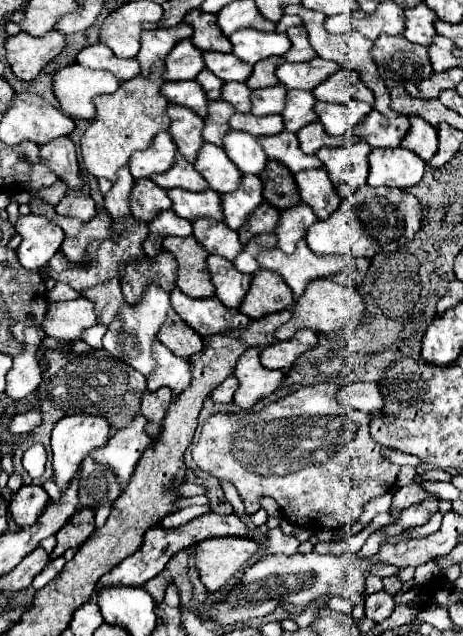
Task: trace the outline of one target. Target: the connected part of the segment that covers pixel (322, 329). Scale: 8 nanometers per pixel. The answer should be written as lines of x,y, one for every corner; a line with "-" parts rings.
316,279
306,287
304,295
296,301
292,321
288,321
286,325
282,325
276,331
276,339
278,341
288,341
302,327
310,329
314,333
332,333
332,331
340,331
344,327
358,329
360,323
362,323
362,317
364,317
364,309
366,309
366,305
362,301
362,295
356,289
338,285
338,283
330,281
330,279

